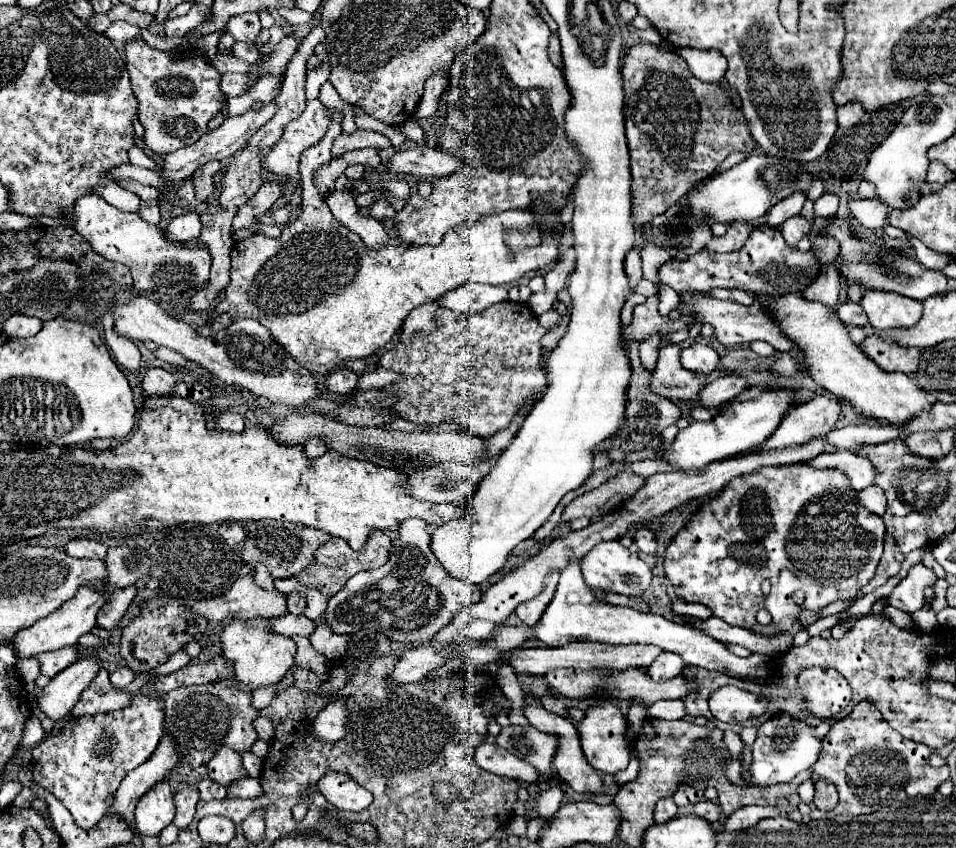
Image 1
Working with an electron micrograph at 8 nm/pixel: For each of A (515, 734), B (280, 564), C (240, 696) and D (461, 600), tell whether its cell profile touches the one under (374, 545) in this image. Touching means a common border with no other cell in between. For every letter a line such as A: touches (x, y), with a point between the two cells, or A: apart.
A: apart
B: touches (312, 558)
C: apart
D: touches (363, 571)

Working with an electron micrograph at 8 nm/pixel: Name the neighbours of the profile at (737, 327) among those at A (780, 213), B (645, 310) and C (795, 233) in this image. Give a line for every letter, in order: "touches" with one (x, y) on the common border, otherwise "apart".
A: apart
B: touches (689, 315)
C: apart

